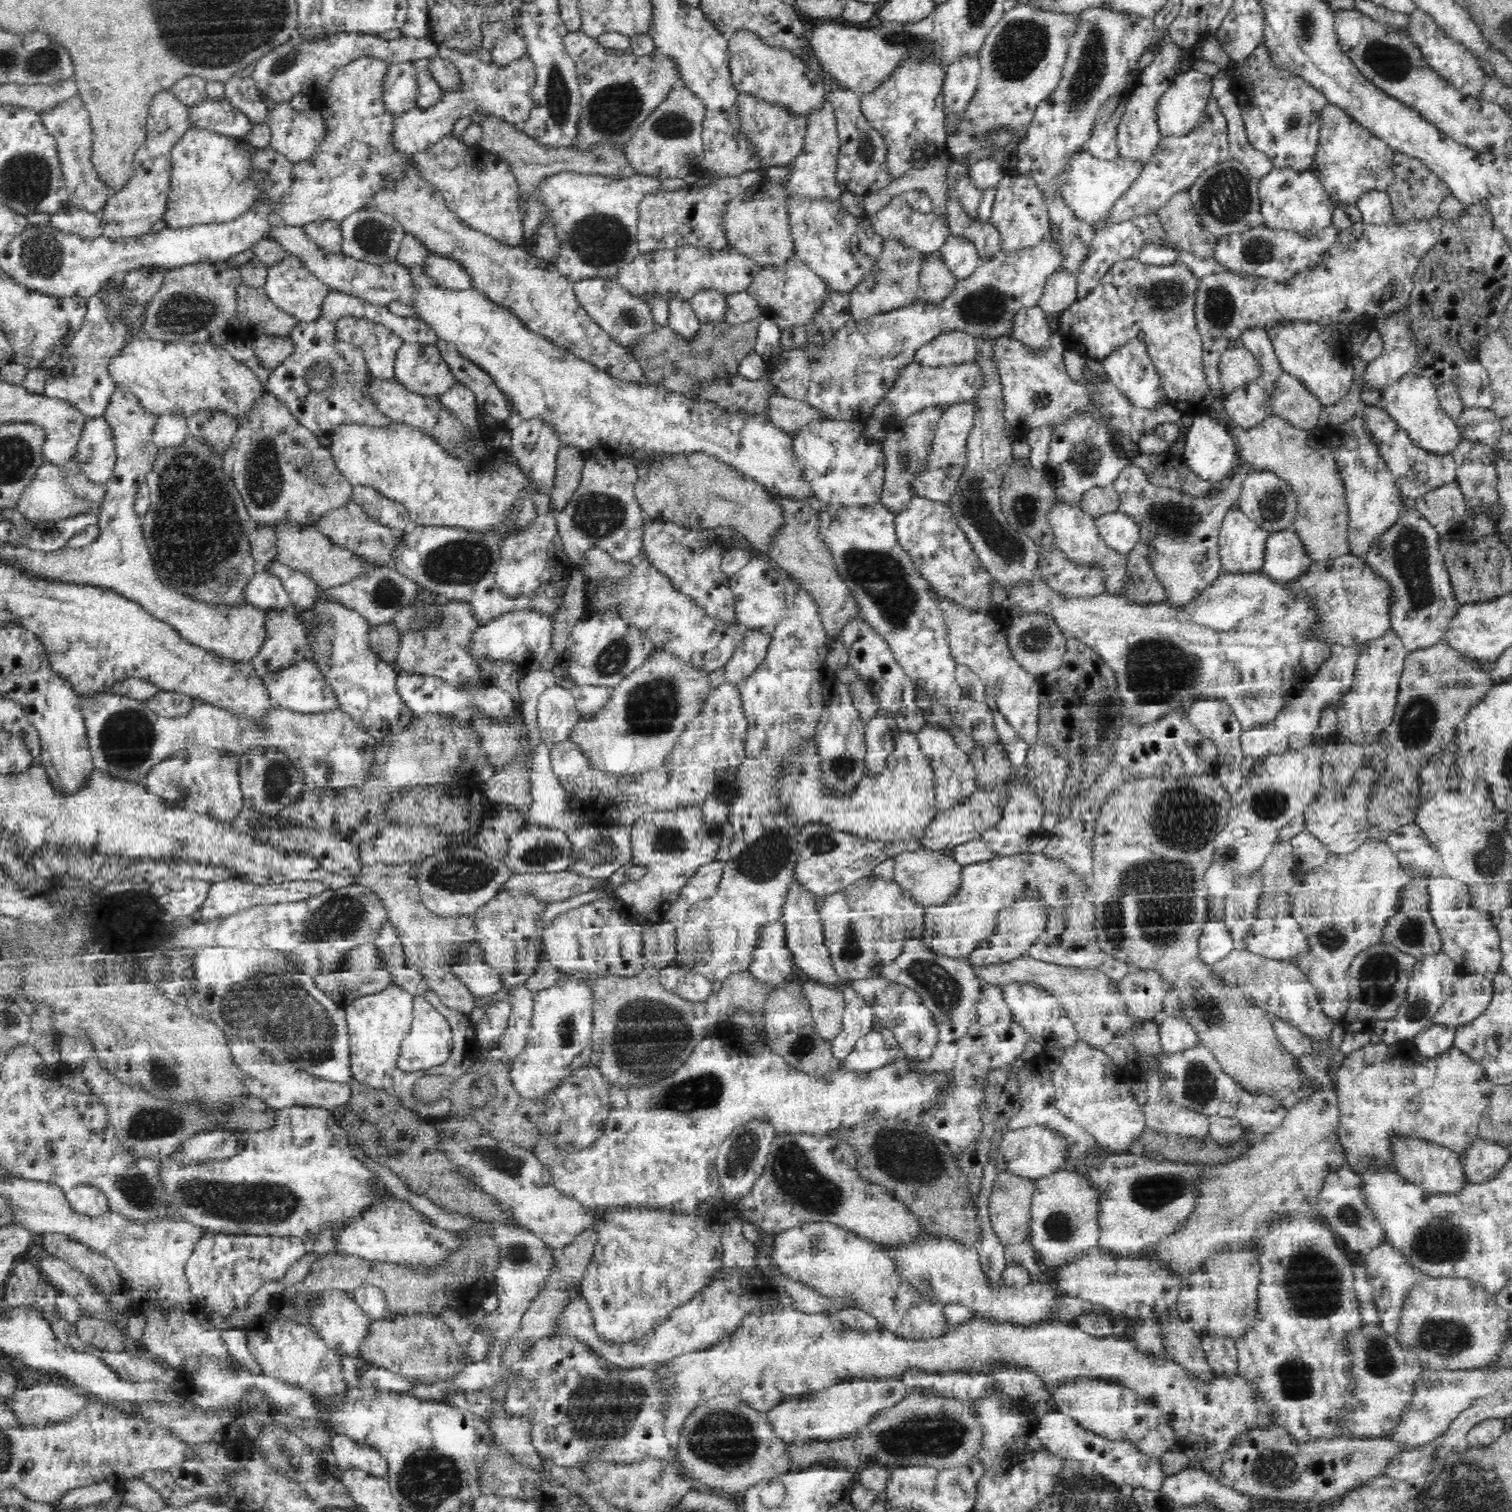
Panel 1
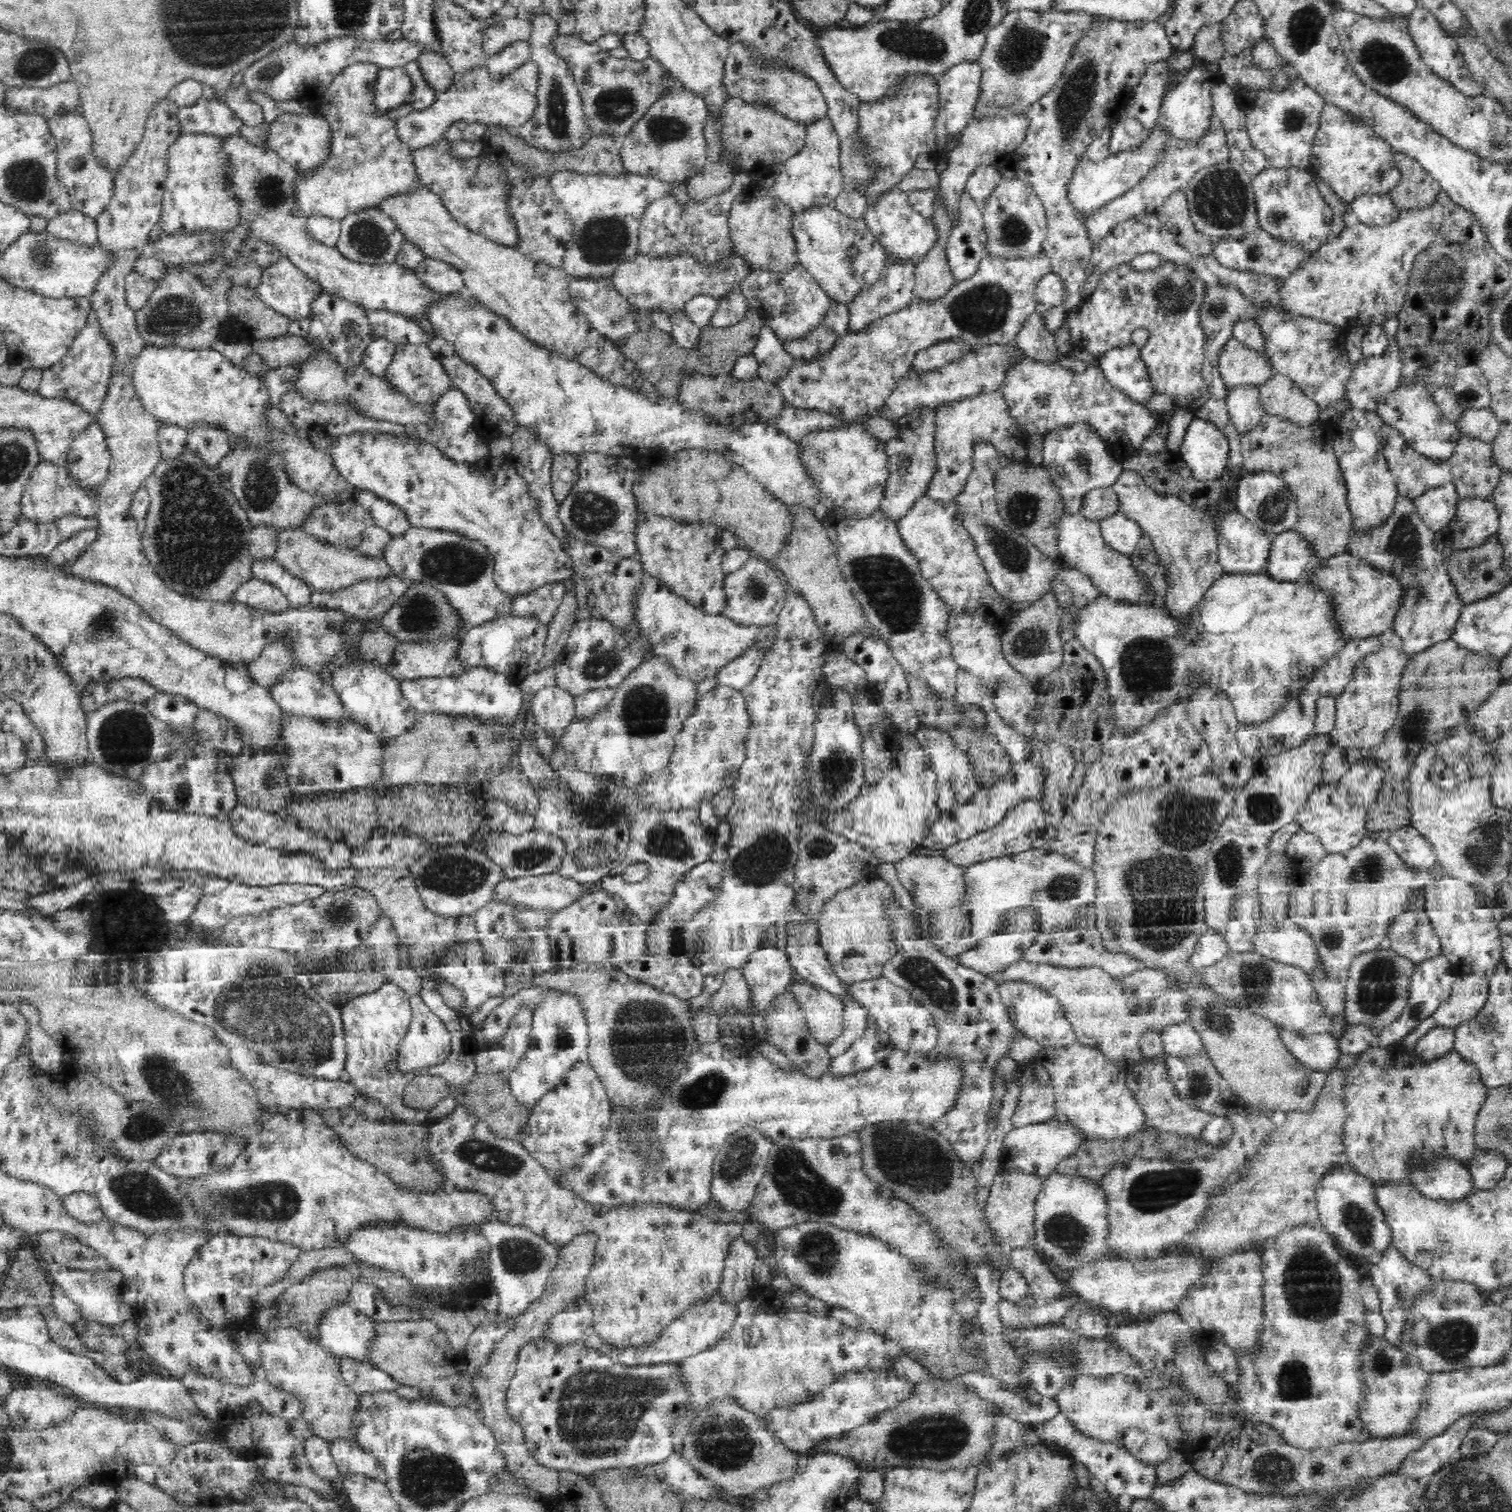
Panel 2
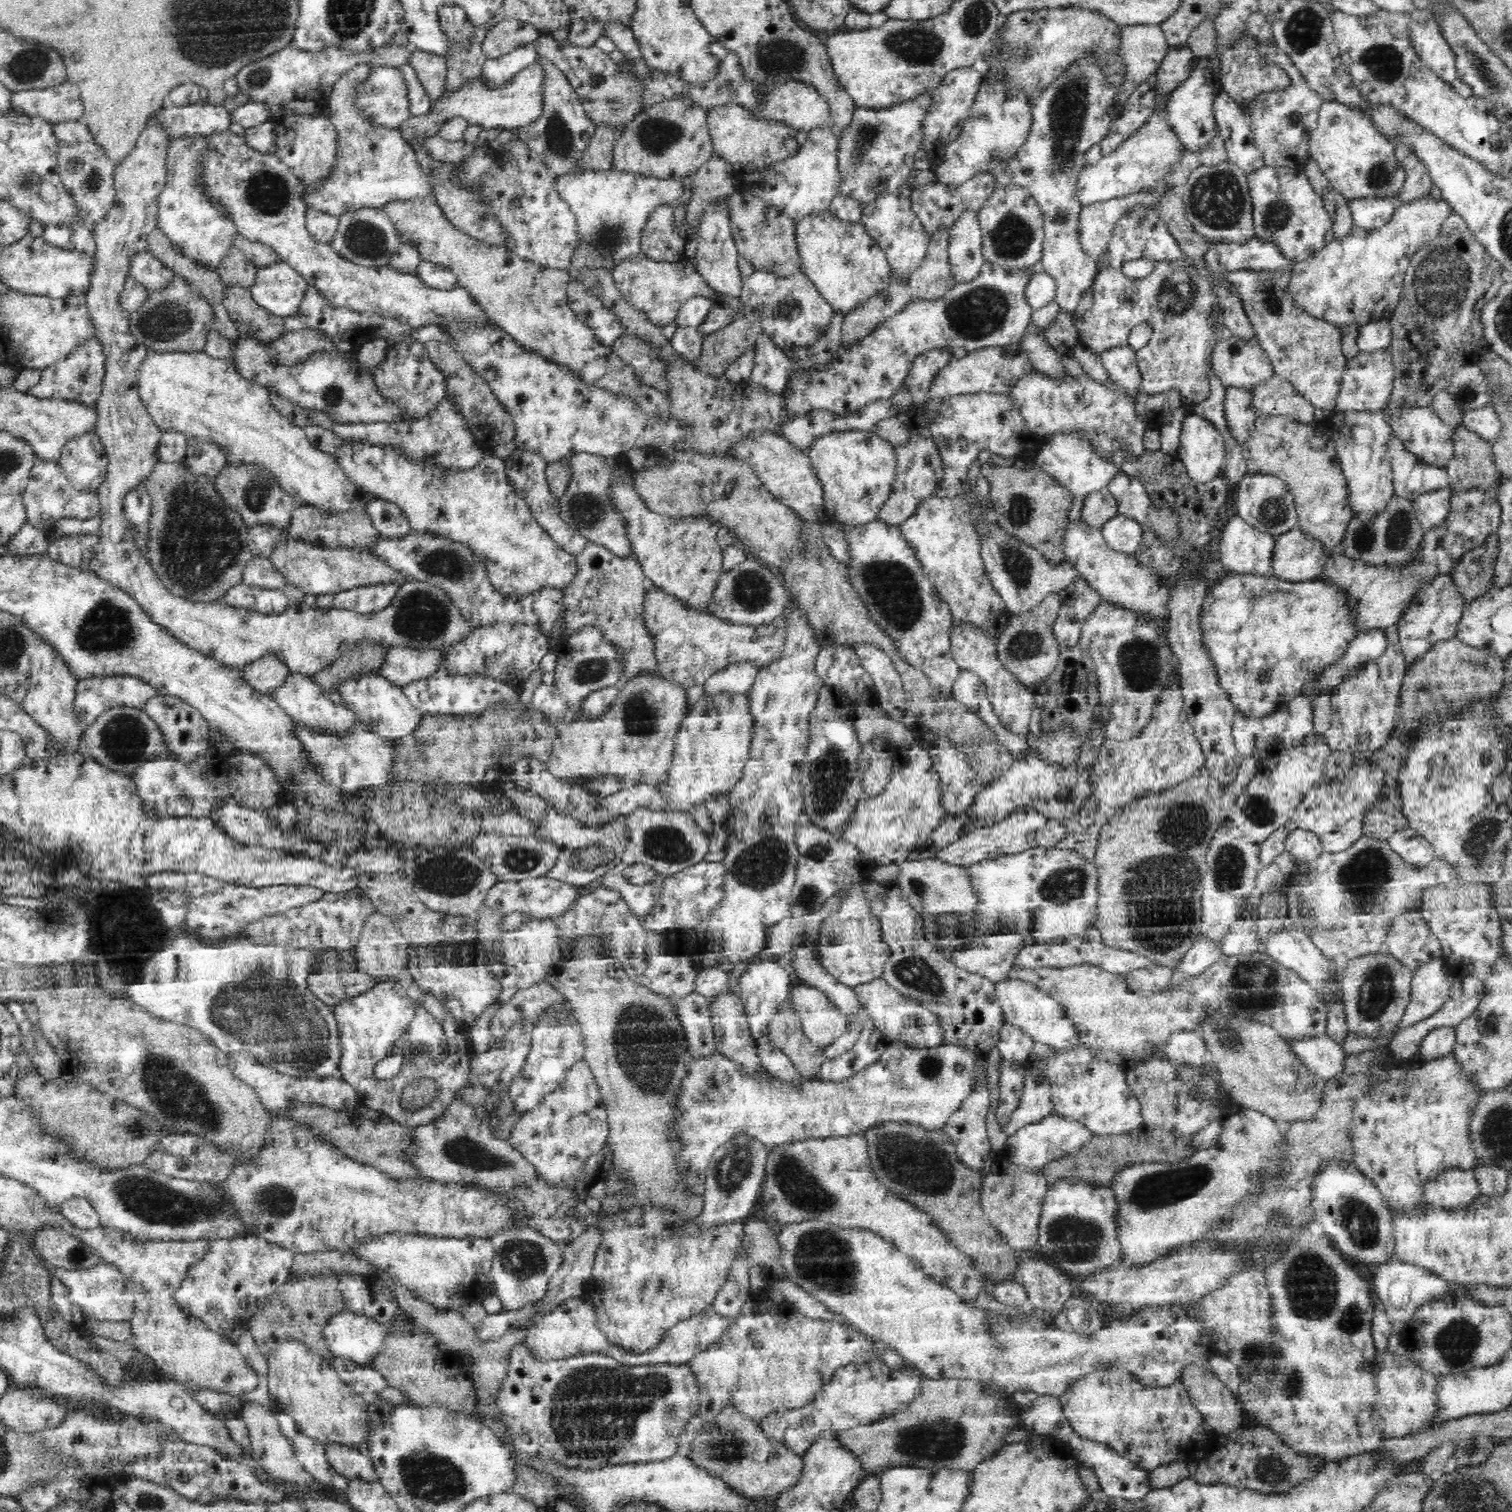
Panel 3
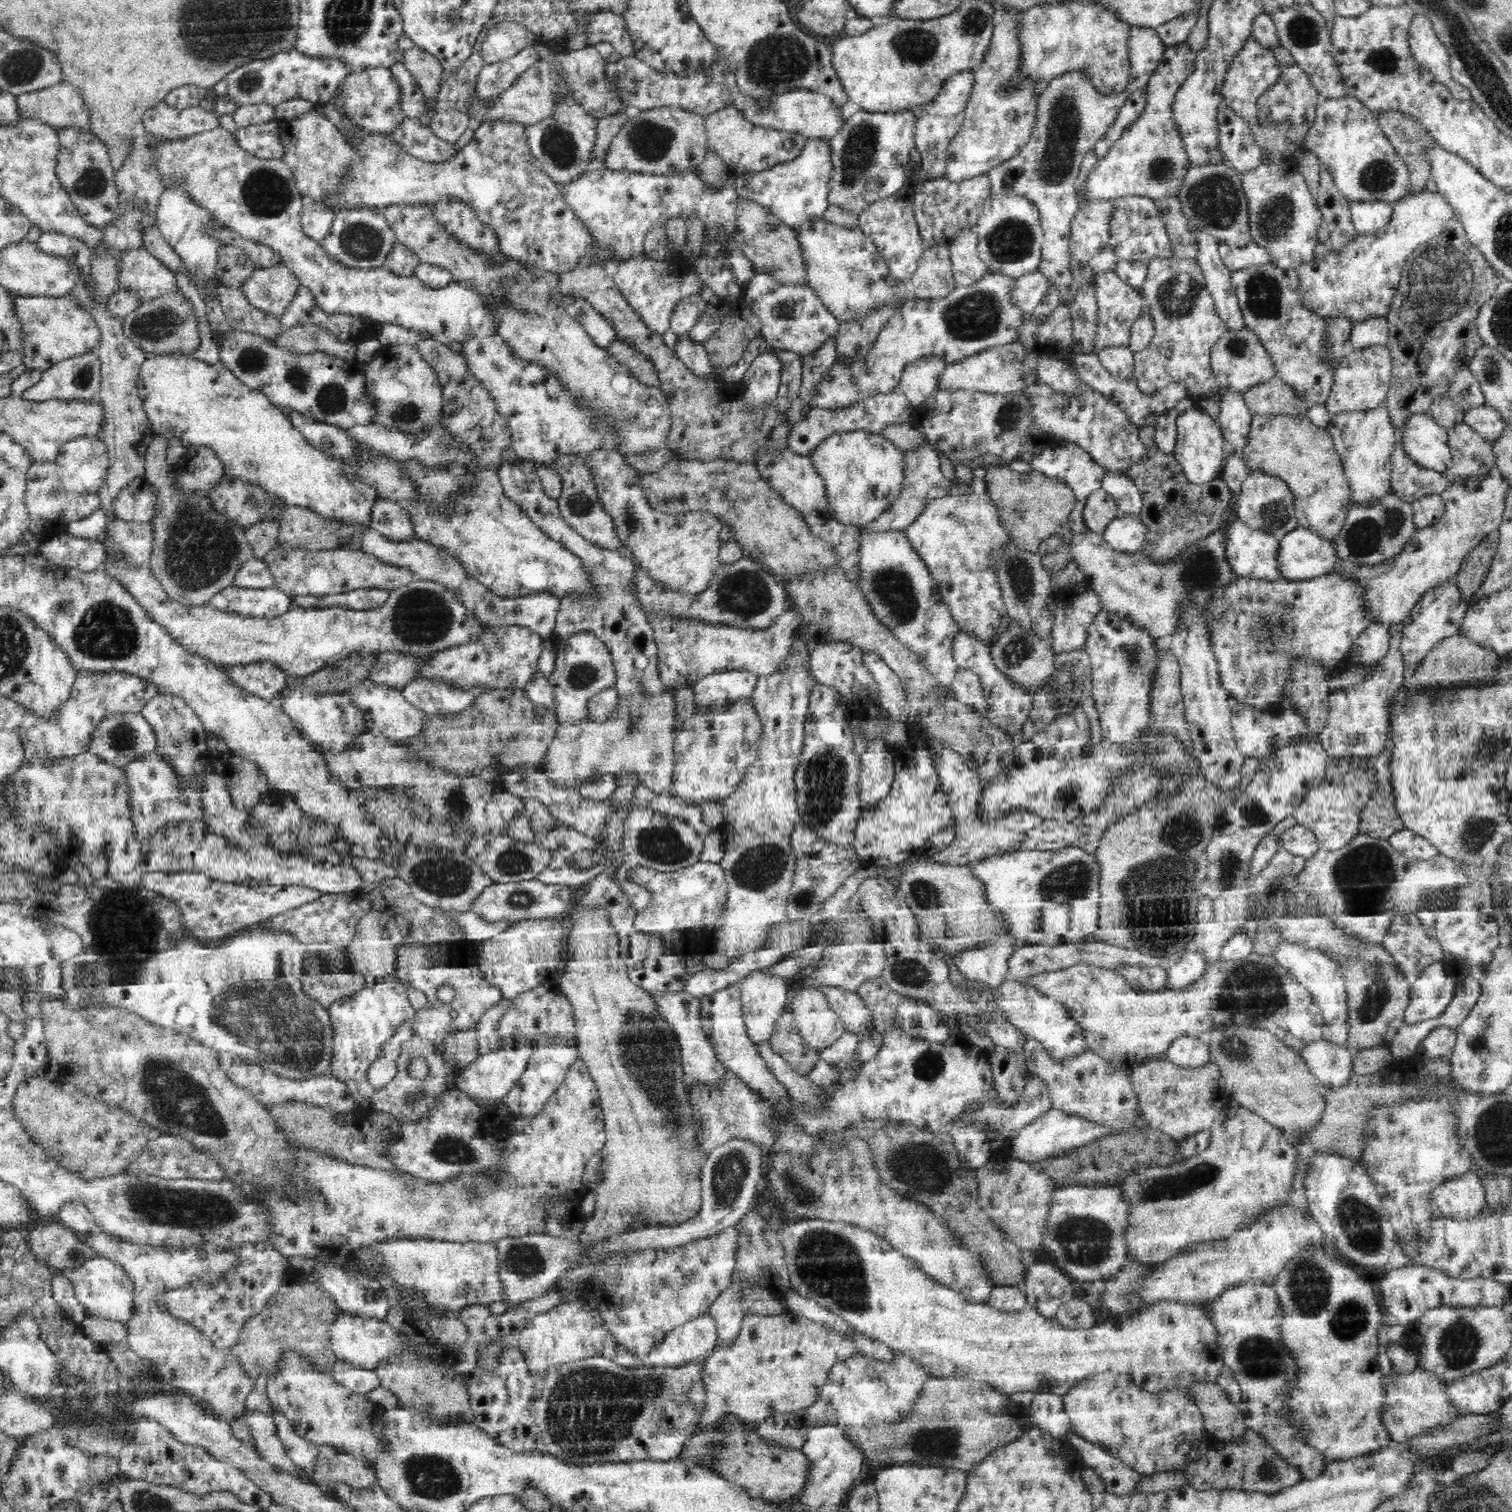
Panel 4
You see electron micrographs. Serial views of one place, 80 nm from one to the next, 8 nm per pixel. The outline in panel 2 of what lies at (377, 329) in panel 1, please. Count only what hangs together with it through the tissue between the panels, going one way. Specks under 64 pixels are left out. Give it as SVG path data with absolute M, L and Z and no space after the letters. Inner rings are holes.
M376 337L364 350L362 364L374 375L381 379L388 376L388 368L392 364L392 358L396 352L397 342L390 341L386 337Z

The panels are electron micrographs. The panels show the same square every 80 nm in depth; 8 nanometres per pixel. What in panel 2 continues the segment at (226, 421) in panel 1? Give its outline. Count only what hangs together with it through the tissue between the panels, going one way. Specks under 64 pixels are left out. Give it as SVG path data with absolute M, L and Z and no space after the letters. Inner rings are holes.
M200 424L187 428L187 446L199 452L202 459L218 468L219 463L226 454L230 454L235 441L235 435L222 426Z

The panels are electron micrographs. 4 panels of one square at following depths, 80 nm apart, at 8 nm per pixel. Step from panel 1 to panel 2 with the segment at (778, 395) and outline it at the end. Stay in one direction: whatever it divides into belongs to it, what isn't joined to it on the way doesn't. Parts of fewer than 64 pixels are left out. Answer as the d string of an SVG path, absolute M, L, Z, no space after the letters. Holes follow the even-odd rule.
M786 402L778 411L775 422L774 426L796 443L799 443L808 432L814 432L814 429L834 428L835 425L846 424L827 412L800 408Z

